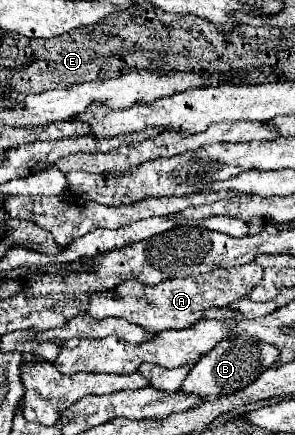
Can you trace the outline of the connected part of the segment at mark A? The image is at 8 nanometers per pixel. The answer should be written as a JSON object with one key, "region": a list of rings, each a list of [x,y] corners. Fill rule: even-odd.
{"region":[[[245,264],[233,270],[211,270],[207,274],[199,274],[195,278],[175,278],[175,280],[165,280],[159,282],[157,286],[149,286],[149,284],[141,284],[137,280],[125,280],[119,286],[109,290],[107,294],[93,294],[93,300],[89,302],[87,314],[91,318],[107,318],[107,316],[115,316],[115,318],[123,318],[127,322],[133,322],[137,326],[141,326],[143,330],[147,330],[149,334],[157,334],[161,330],[181,330],[181,328],[189,328],[193,322],[197,322],[203,314],[205,308],[211,306],[229,306],[231,302],[247,296],[255,284],[259,284],[263,274],[263,268],[259,268],[257,264]]]}

